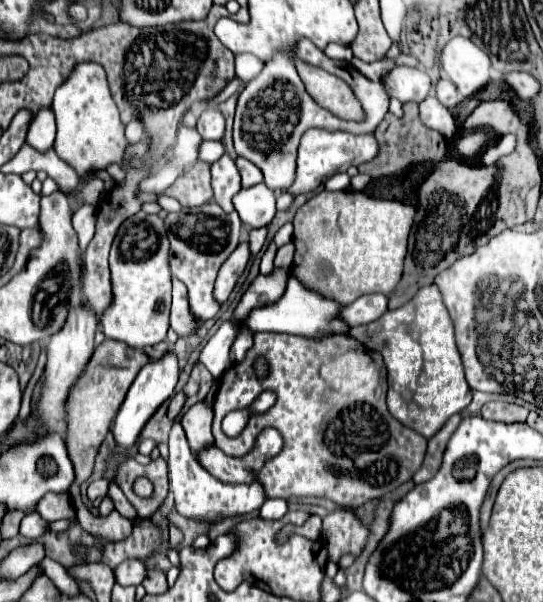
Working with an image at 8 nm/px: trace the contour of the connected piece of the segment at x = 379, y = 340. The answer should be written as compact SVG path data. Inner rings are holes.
M434 284L424 286L404 306L388 310L386 314L382 314L382 318L366 326L356 326L348 334L358 340L370 354L378 352L382 356L388 372L390 414L424 438L432 436L428 440L424 462L412 476L416 484L430 480L442 464L446 442L462 420L458 412L462 412L472 400L472 390L464 378L464 366L454 342L454 326L446 312L446 306L442 304L440 290Z

